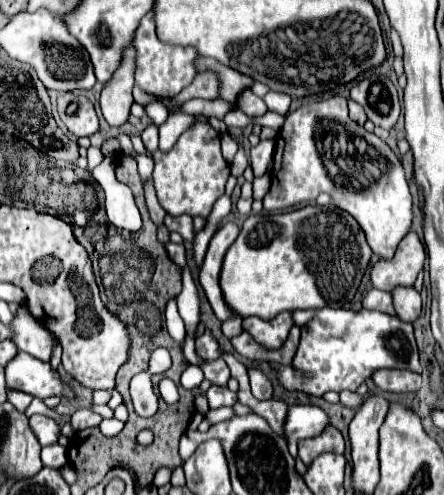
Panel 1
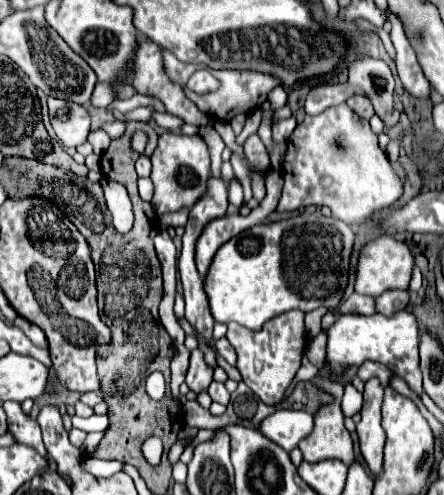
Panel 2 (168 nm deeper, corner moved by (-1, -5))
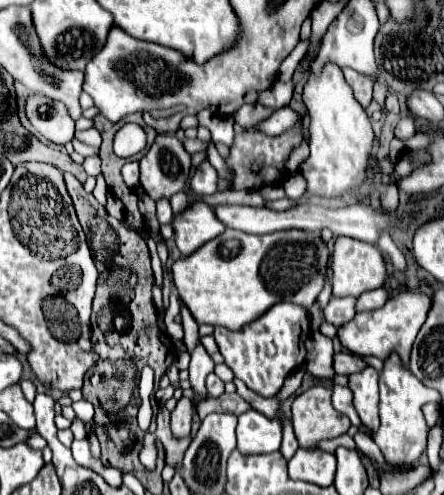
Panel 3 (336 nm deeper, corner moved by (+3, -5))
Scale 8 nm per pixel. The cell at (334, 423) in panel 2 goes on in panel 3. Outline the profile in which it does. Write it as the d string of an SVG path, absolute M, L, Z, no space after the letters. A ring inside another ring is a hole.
M314 386L294 400L292 426L300 448L316 450L322 440L332 440L348 432L350 420L332 408L330 394L328 388Z

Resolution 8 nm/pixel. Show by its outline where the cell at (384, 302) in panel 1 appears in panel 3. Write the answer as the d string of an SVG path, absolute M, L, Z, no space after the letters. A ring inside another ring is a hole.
M354 296L332 298L324 310L326 322L330 322L334 326L342 326L344 322L352 320L354 316L356 316L356 298Z

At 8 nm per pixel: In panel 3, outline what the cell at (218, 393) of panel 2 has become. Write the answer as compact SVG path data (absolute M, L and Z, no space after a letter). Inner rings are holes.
M212 372L212 374L208 374L208 378L206 378L206 390L208 390L208 396L218 398L218 396L224 394L224 382Z

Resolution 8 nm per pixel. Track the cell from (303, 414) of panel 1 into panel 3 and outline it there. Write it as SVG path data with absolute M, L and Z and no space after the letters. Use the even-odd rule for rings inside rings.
M248 410L238 418L238 450L242 454L268 454L280 450L284 424L278 416L268 418L256 410Z

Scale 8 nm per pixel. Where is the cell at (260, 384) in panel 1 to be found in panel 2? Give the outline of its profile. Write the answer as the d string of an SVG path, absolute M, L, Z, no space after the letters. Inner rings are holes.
M290 310L272 320L268 320L262 330L254 332L236 324L228 324L226 338L230 346L236 350L236 368L242 374L244 384L264 402L278 404L290 386L294 374L300 368L300 360L306 346L306 328L304 328L304 312Z

